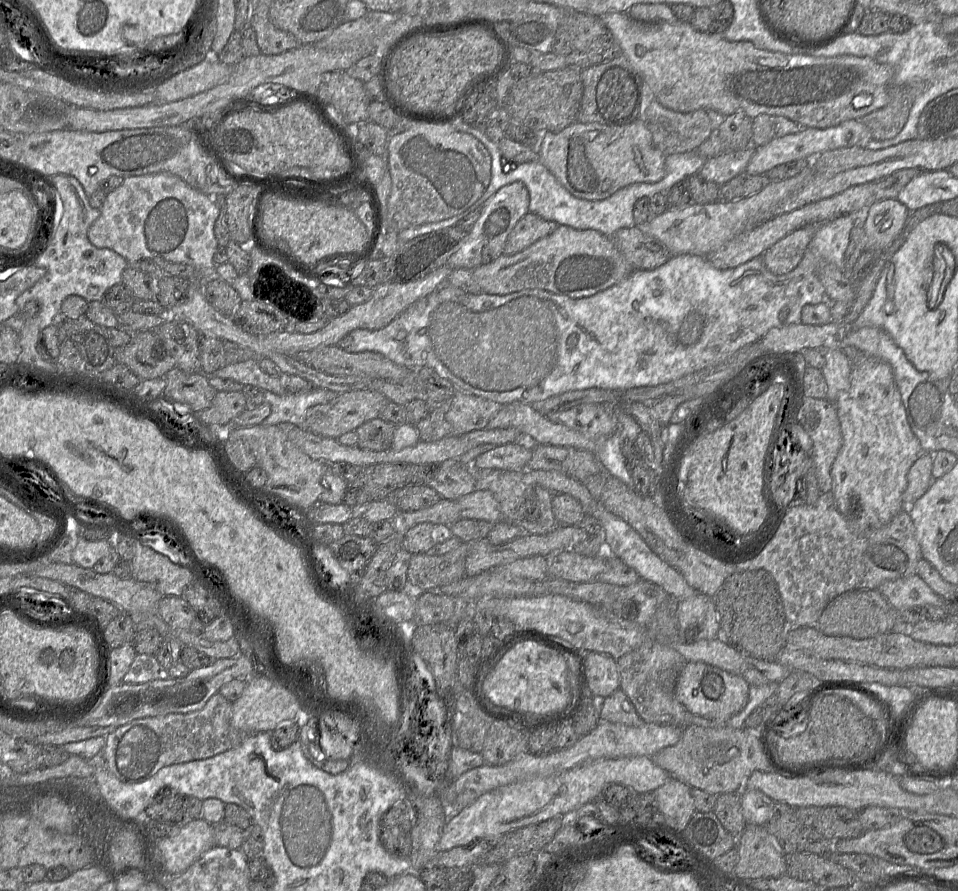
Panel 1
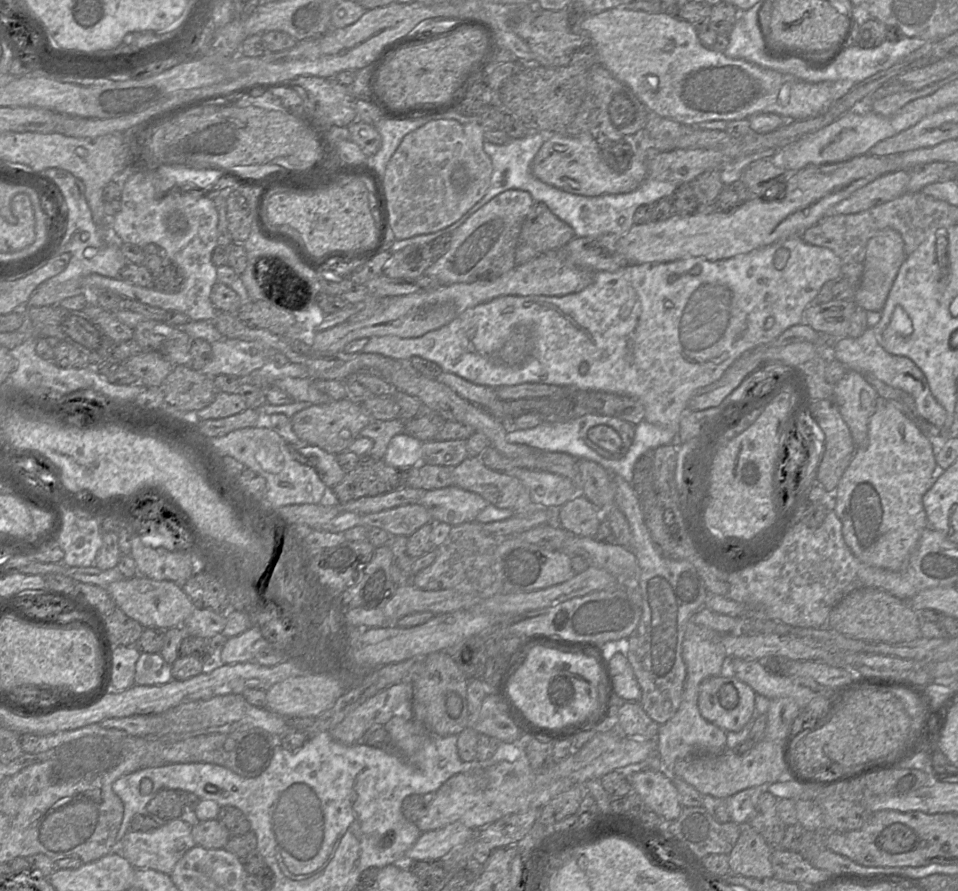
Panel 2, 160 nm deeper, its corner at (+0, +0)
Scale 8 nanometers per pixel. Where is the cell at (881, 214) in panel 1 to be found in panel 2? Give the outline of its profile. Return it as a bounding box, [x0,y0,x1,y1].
[854,229,906,312]

